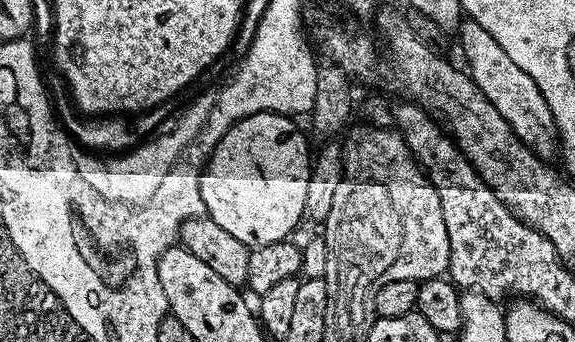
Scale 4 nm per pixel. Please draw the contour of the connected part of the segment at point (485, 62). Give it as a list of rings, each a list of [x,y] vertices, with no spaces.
[[[465,18],[462,19],[459,29],[461,35],[461,52],[465,55],[464,67],[469,73],[469,77],[487,94],[487,102],[503,114],[503,118],[515,130],[518,138],[528,146],[533,152],[542,158],[549,158],[553,148],[558,147],[559,137],[557,134],[557,123],[539,90],[535,86],[535,78],[531,74],[526,74],[516,62],[507,55],[507,50],[479,26],[479,22]]]

